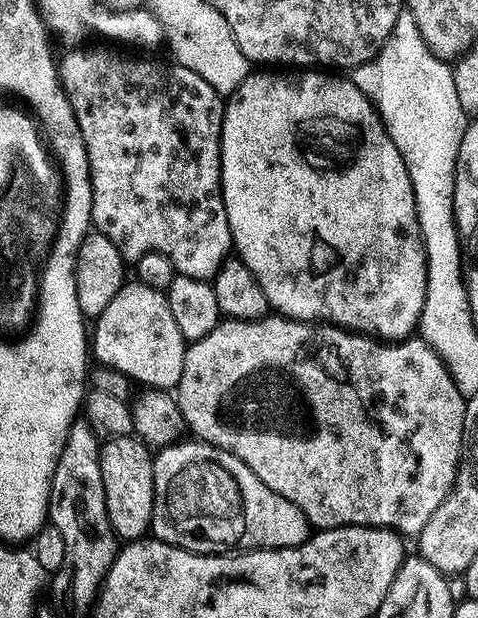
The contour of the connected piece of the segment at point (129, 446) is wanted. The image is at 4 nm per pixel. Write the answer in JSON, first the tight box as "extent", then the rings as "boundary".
{"extent":[98,436,154,540],"boundary":[[[137,436],[107,437],[98,452],[108,520],[122,540],[138,540],[150,530],[154,507],[154,460],[151,447]]]}

